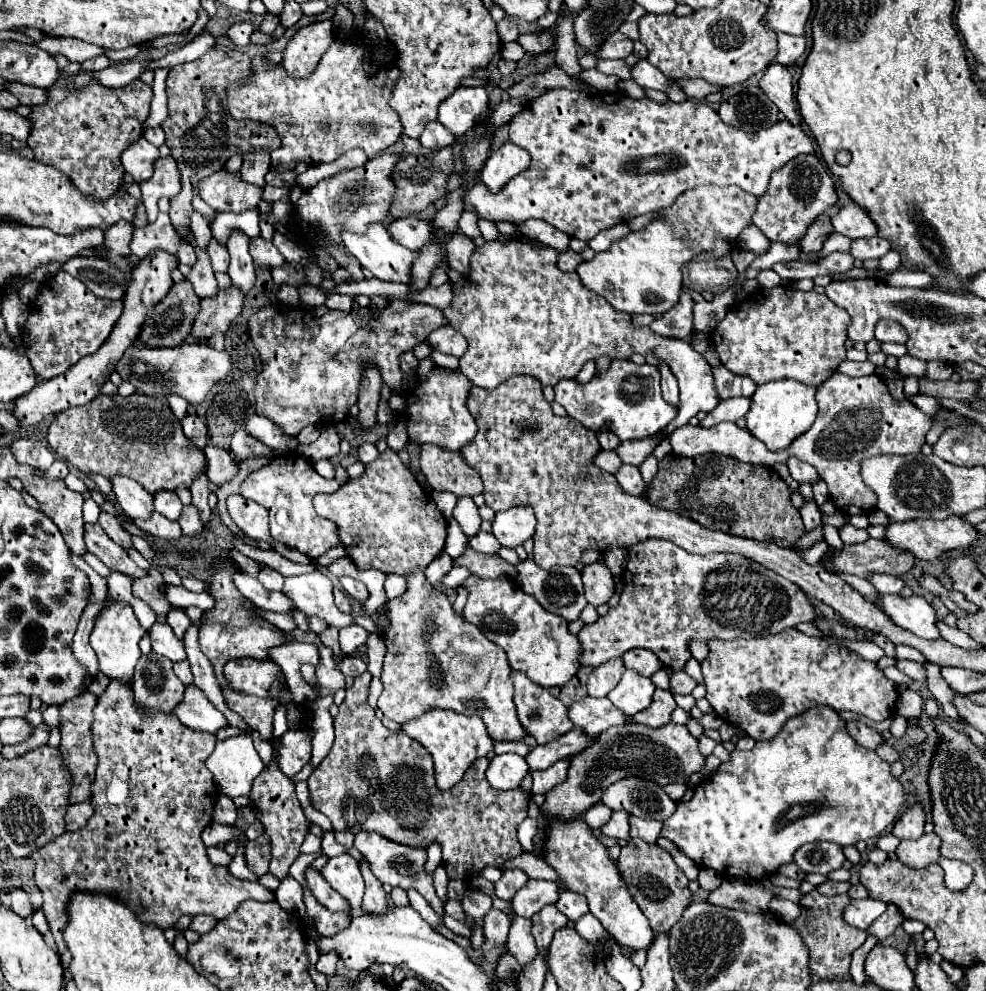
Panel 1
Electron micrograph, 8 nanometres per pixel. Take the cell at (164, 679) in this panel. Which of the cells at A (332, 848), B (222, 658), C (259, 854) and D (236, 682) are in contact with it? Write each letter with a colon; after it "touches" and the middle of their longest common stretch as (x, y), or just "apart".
A: apart
B: apart
C: apart
D: apart

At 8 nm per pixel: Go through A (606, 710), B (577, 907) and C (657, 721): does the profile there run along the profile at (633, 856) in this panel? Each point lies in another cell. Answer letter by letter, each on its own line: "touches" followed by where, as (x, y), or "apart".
A: apart
B: apart
C: apart

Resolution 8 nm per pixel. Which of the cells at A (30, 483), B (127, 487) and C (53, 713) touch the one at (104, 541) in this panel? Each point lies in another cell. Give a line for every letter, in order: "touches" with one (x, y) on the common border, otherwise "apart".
A: touches (83, 538)
B: apart
C: apart

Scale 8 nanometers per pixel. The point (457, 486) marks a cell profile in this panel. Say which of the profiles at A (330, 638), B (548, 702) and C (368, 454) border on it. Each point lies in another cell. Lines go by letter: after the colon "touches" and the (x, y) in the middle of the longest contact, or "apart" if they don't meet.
A: apart
B: apart
C: apart

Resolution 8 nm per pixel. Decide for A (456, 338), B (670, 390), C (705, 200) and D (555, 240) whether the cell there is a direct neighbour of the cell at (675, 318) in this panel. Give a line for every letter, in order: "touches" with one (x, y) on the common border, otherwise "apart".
A: apart
B: apart
C: touches (671, 307)
D: apart

